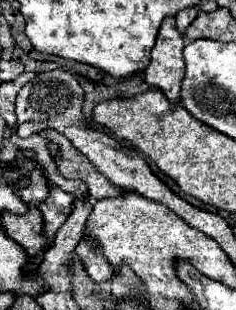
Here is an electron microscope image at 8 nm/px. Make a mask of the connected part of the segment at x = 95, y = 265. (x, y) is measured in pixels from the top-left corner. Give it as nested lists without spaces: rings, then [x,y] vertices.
[[[81,240],[79,246],[77,246],[77,256],[81,258],[85,270],[89,272],[89,276],[95,280],[95,282],[105,282],[113,276],[115,268],[109,264],[107,258],[103,256],[97,256],[95,250],[93,250],[93,244],[89,240]]]

